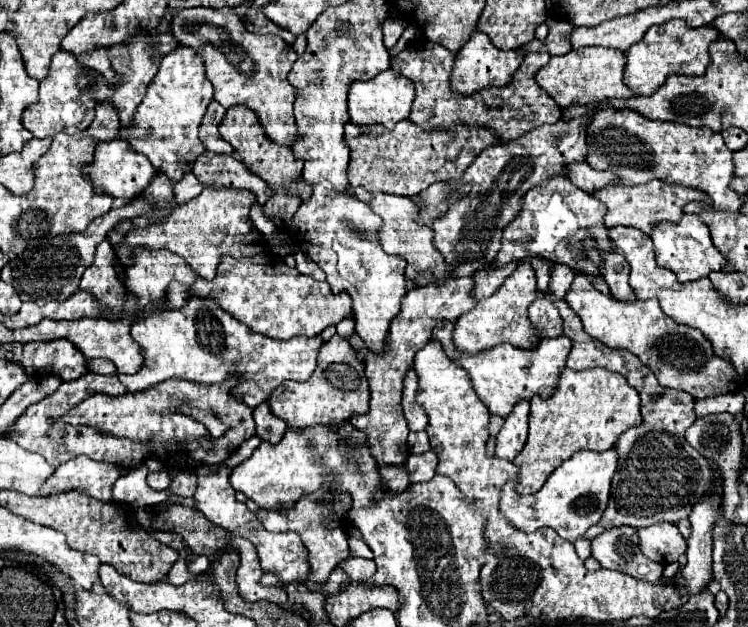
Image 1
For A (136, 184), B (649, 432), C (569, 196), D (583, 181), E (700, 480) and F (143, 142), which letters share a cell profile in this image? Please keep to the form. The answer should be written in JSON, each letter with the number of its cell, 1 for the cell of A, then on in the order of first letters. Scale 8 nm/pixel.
{"A":1,"B":2,"C":3,"D":4,"E":2,"F":5}

